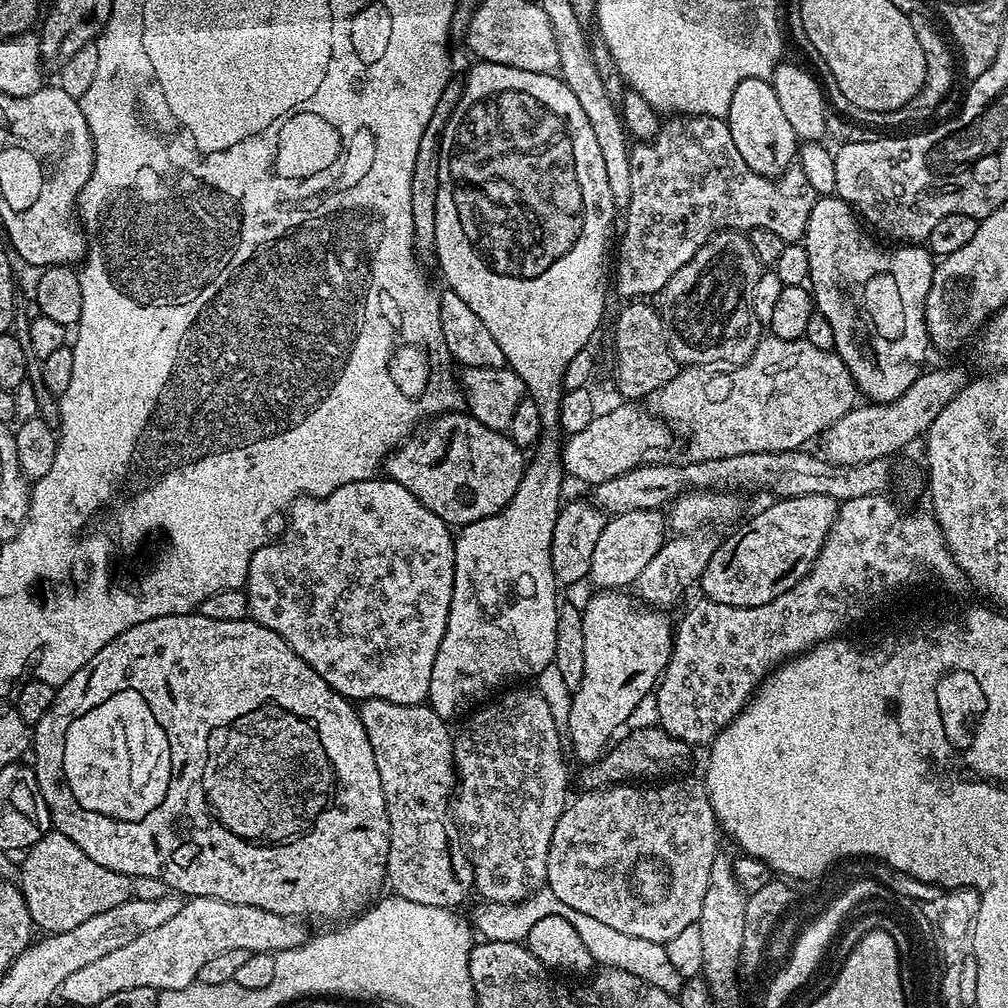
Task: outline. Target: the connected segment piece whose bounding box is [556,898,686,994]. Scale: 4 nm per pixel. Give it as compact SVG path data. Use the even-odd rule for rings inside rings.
M559 898L556 900L556 915L567 918L574 930L578 930L582 942L590 950L597 965L626 970L626 974L634 974L634 978L642 978L642 982L658 986L658 990L666 990L673 994L679 993L680 987L685 984L685 977L680 977L680 972L676 969L676 964L665 945L649 942L647 938L633 938L630 934L622 934L619 930L614 930L614 926L606 926L606 922L590 918L590 914L578 914L570 910L570 906L566 906L566 902Z

